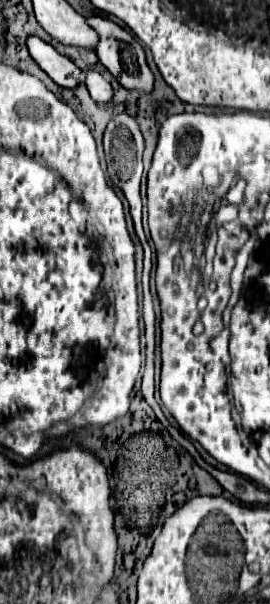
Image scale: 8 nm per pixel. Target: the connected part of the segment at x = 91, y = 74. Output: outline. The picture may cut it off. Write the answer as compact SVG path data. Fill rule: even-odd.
M88 67L84 71L84 85L88 87L90 97L96 103L108 103L112 99L112 87L110 87L108 79L96 67Z

